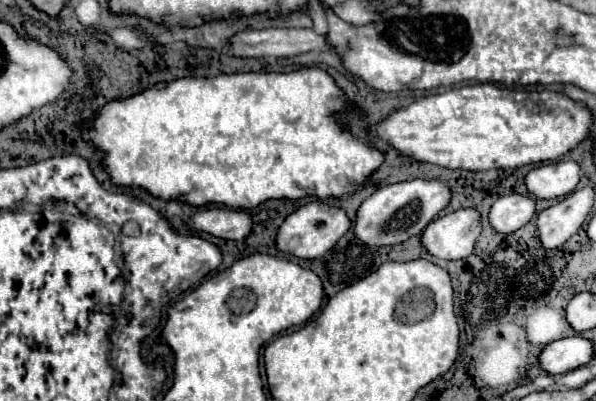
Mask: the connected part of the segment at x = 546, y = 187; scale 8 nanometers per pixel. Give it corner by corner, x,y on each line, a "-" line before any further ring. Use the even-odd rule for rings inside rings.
559,160
559,162
547,162
539,168
533,168
525,176
527,192
535,198
553,200
569,196
577,182
579,182
579,166
571,160

